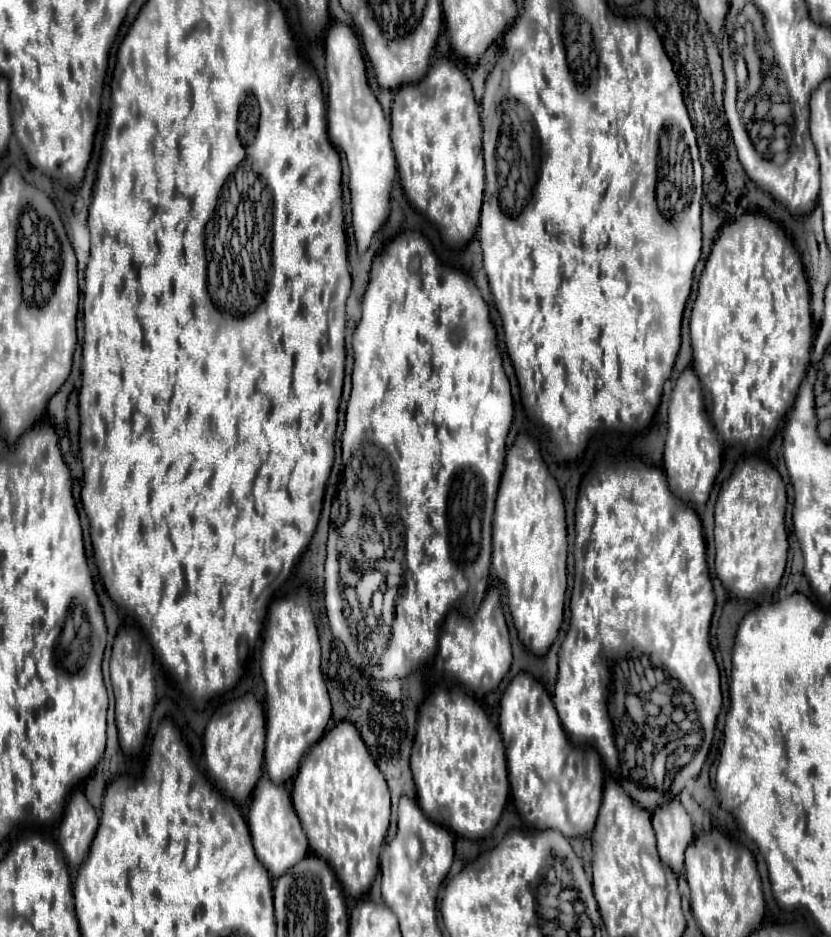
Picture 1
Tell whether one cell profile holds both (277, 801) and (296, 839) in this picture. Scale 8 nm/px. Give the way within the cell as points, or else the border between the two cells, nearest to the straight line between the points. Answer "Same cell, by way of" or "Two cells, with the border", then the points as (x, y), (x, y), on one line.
Same cell, by way of (296, 829)

